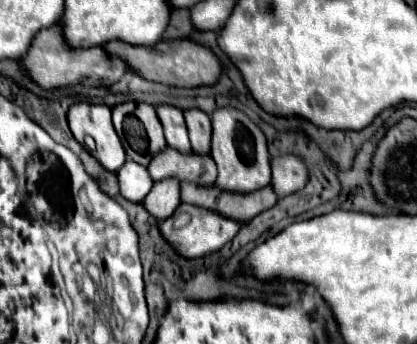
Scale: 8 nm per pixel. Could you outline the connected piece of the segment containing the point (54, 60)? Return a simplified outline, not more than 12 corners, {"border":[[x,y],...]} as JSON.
{"border":[[58,25],[20,59],[46,91],[110,87],[128,71],[102,47],[70,49]]}

